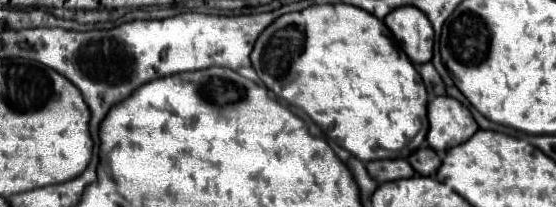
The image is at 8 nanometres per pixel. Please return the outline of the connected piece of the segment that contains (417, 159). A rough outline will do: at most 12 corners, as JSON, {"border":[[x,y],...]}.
{"border":[[427,145],[407,161],[419,175],[435,175],[441,157]]}

